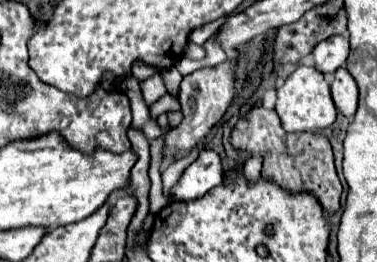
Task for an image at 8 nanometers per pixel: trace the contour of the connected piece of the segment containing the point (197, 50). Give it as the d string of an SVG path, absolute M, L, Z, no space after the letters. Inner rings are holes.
M189 41L183 55L189 57L189 59L195 59L195 61L201 61L201 59L205 59L205 47L203 45L195 45L195 43Z

